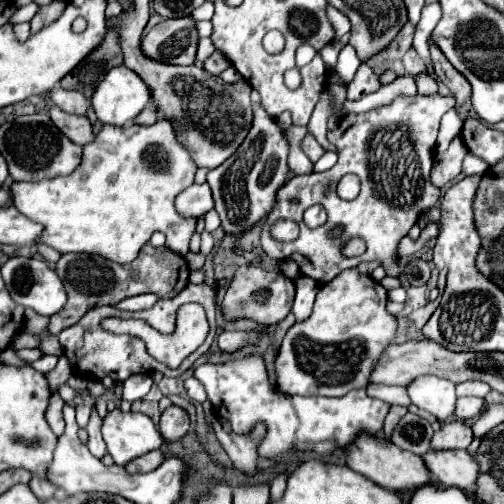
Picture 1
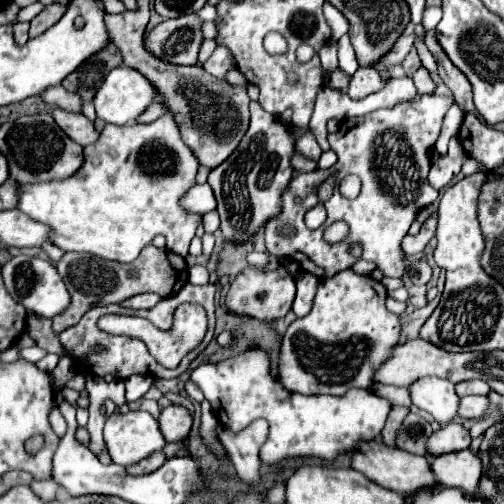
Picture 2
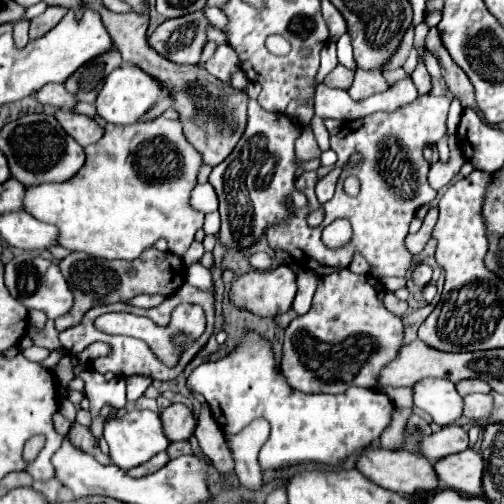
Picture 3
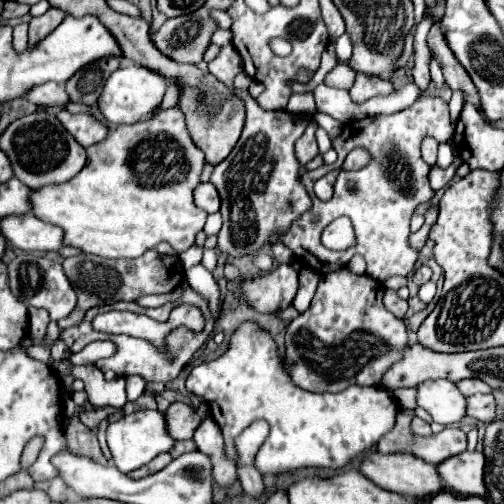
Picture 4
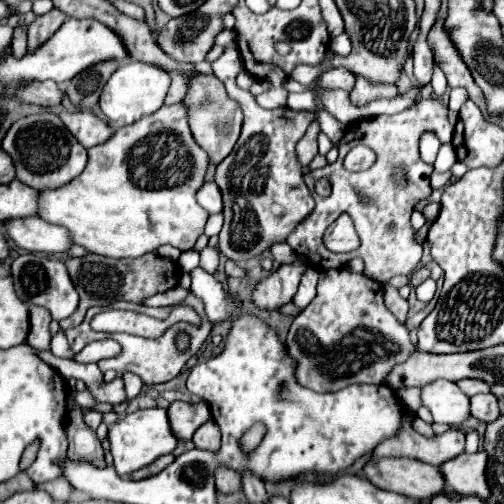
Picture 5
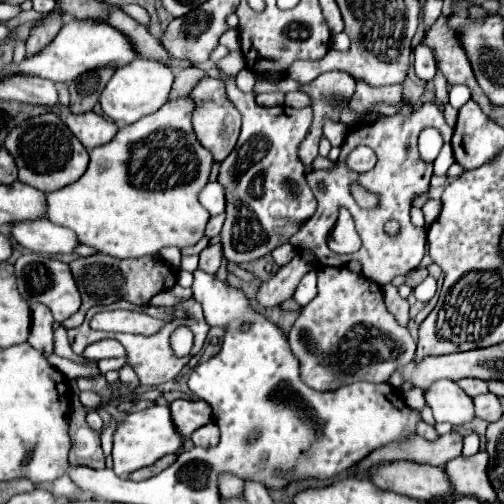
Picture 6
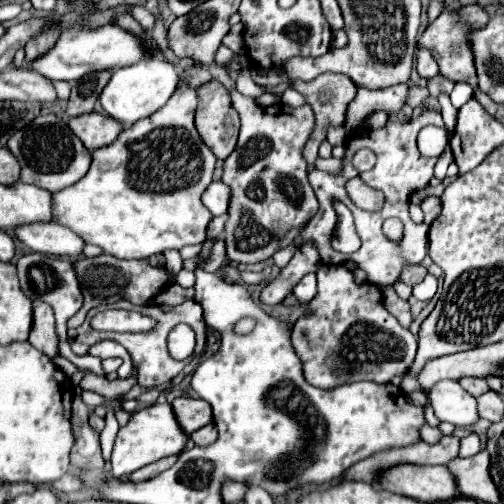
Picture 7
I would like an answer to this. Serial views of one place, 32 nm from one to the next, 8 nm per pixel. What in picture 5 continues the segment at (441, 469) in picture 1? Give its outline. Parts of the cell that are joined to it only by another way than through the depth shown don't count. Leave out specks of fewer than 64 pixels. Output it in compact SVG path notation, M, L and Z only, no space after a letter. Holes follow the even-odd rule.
M486 452L460 454L440 466L448 492L454 494L472 494L482 500L490 500L492 492L486 482Z

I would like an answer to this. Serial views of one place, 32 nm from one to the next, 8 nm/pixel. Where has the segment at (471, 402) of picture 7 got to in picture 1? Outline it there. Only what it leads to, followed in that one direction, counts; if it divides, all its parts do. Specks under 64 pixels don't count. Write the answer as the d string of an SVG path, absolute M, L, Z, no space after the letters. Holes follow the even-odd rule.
M420 376L406 386L412 404L434 414L440 422L448 420L454 414L456 404L456 386L450 380L436 376Z

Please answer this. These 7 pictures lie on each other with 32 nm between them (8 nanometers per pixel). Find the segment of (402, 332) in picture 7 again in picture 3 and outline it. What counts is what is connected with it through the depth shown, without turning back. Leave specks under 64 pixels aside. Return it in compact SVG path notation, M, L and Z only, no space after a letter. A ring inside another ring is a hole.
M338 270L332 276L324 276L314 294L314 302L308 314L290 322L284 332L280 372L288 380L288 386L306 394L342 394L350 386L372 388L378 384L380 370L392 362L404 344L402 320L384 308L386 288L370 274L354 274L350 270Z

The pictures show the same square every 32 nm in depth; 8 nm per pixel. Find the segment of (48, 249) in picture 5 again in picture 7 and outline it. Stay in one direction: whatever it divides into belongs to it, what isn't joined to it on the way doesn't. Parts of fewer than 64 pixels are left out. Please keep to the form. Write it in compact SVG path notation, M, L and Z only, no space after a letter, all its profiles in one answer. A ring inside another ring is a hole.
M56 222L22 224L16 230L16 238L34 252L52 256L80 256L84 242L70 228Z

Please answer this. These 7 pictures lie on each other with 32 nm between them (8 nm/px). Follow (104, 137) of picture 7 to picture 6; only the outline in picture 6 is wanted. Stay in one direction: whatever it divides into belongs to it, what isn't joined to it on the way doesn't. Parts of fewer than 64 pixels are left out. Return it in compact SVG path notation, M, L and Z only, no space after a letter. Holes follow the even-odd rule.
M94 112L84 114L64 114L64 122L70 128L70 132L84 144L84 148L96 148L112 140L116 136L118 128L114 122L104 120L102 116Z

